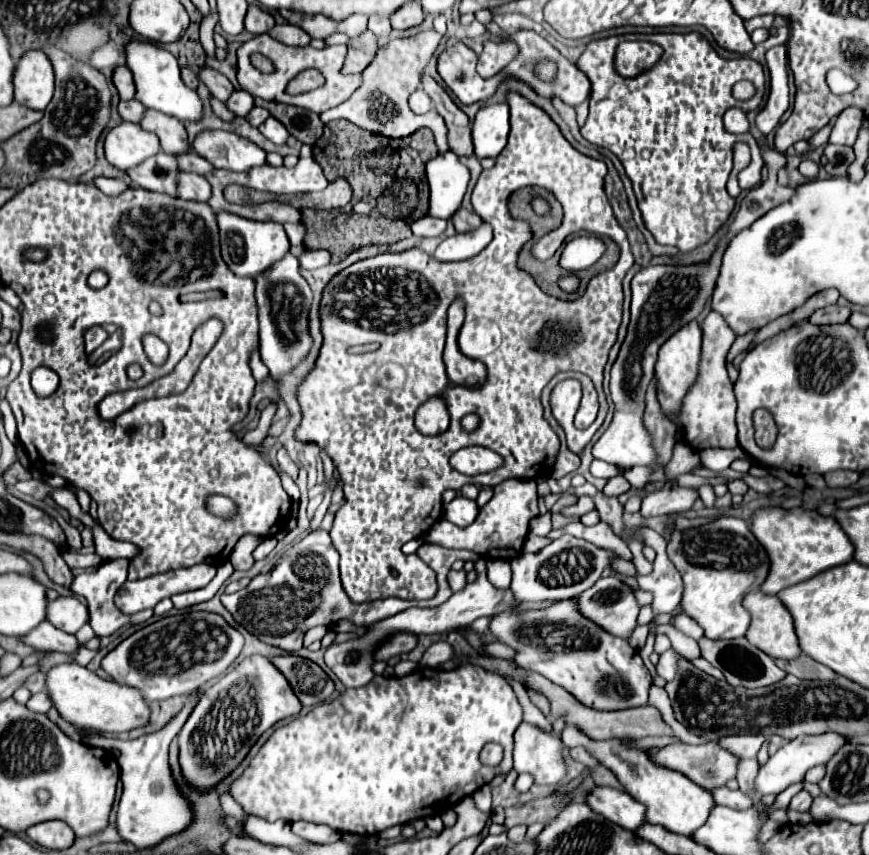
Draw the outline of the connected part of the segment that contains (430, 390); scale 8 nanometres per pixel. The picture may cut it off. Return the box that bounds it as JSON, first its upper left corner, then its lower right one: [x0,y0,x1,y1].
[296,93,634,603]

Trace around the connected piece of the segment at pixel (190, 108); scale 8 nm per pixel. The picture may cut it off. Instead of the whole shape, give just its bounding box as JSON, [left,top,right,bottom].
[124,39,202,121]

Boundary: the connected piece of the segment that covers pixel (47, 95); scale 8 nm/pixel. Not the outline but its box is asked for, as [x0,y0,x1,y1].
[14,51,54,111]

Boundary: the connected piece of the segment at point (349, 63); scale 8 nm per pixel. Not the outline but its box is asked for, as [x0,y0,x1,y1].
[342,31,378,75]

